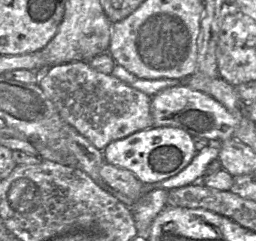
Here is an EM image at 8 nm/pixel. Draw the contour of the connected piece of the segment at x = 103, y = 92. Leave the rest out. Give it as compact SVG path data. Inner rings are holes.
M88 62L50 66L37 82L61 117L102 151L109 143L153 126L151 98L119 80L94 70Z

